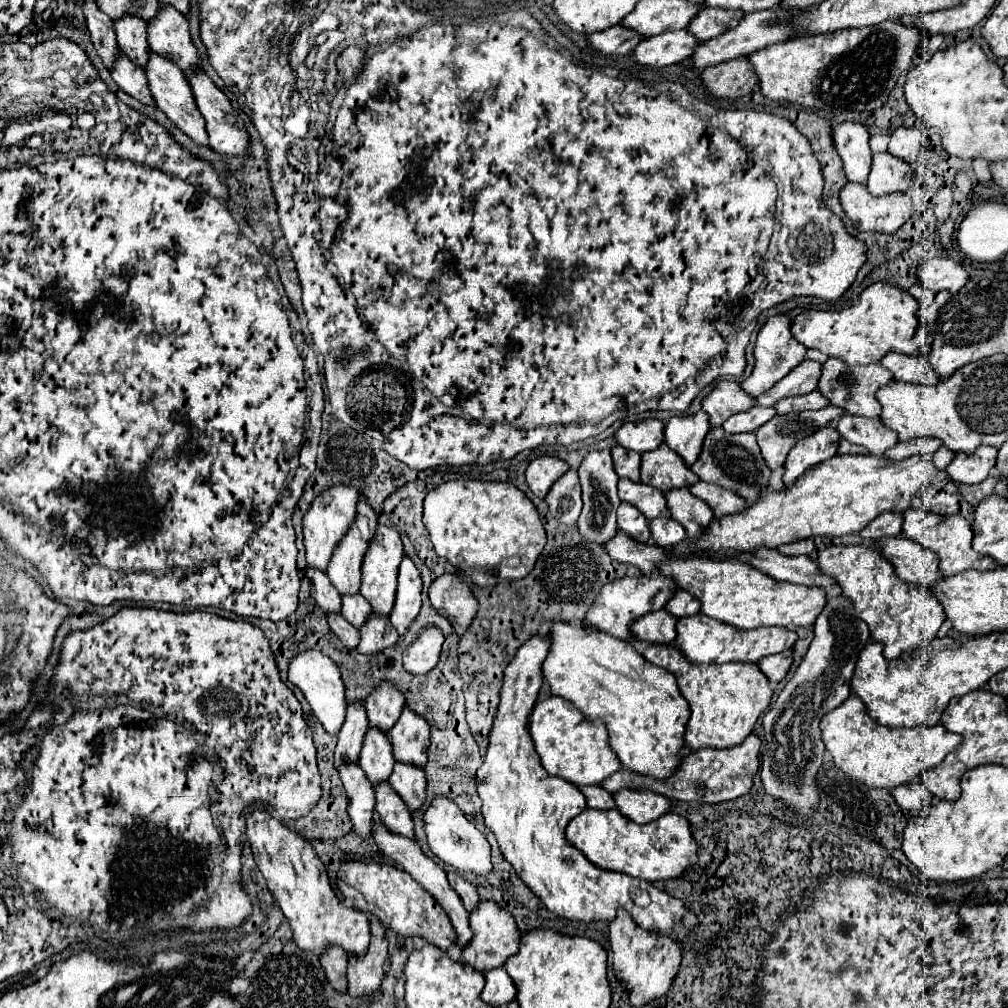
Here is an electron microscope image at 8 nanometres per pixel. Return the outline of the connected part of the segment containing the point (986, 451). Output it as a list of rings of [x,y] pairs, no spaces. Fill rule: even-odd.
[[[982,446],[970,456],[966,456],[966,452],[956,454],[946,472],[958,484],[978,484],[990,474],[990,468],[996,464],[996,452],[996,448]]]

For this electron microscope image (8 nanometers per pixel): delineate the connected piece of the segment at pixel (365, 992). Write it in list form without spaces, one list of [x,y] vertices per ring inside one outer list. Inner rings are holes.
[[[372,916],[372,942],[366,956],[356,958],[350,956],[348,960],[348,994],[354,998],[372,996],[384,978],[384,966],[388,960],[388,942],[384,934],[384,926]]]

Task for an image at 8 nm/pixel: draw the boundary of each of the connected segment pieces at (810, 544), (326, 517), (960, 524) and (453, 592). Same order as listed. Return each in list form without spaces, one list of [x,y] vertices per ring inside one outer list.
[[[806,538],[806,540],[798,540],[798,542],[790,542],[790,544],[780,544],[776,548],[780,554],[784,556],[800,556],[800,554],[812,554],[814,550],[814,540]]]
[[[334,486],[330,490],[322,492],[312,502],[310,510],[304,516],[304,546],[306,546],[308,566],[318,568],[320,572],[326,572],[326,564],[330,562],[330,556],[332,556],[338,540],[342,540],[342,536],[346,536],[350,524],[354,522],[356,504],[358,504],[358,492],[350,486]]]
[[[908,508],[904,512],[904,524],[902,524],[904,536],[910,540],[916,540],[924,548],[930,548],[938,560],[940,560],[940,572],[942,576],[952,576],[962,570],[990,570],[998,564],[990,556],[982,556],[972,550],[972,528],[962,516],[938,516],[934,512],[926,512],[924,508]]]
[[[442,574],[430,586],[430,602],[456,630],[458,636],[466,632],[478,612],[478,602],[470,586],[458,574]]]

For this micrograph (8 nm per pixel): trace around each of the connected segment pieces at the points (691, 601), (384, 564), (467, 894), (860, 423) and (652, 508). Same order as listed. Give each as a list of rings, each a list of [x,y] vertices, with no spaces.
[[[676,590],[674,596],[668,600],[668,604],[664,606],[664,610],[670,612],[672,616],[676,616],[676,618],[692,616],[700,610],[700,602],[692,594],[688,594],[684,590]]]
[[[378,526],[376,528],[376,536],[370,542],[370,548],[364,556],[364,564],[362,564],[362,586],[360,586],[360,594],[370,602],[374,614],[378,616],[388,616],[394,608],[394,596],[396,596],[396,576],[398,576],[398,564],[404,556],[404,548],[402,548],[402,538],[398,534],[396,528],[388,528],[388,526]]]
[[[448,872],[448,882],[456,890],[456,894],[460,896],[466,912],[470,914],[478,906],[478,902],[480,902],[476,888],[468,880],[464,880],[460,874],[456,874],[456,872]]]
[[[846,414],[838,420],[836,430],[848,442],[868,448],[874,456],[882,456],[898,442],[898,436],[886,428],[880,418],[862,418],[858,414]]]
[[[622,478],[618,482],[618,496],[622,502],[628,502],[632,506],[636,506],[646,520],[654,520],[658,516],[668,516],[668,506],[666,506],[666,498],[664,494],[654,488],[654,486],[646,486],[642,482],[630,482],[626,478]]]

